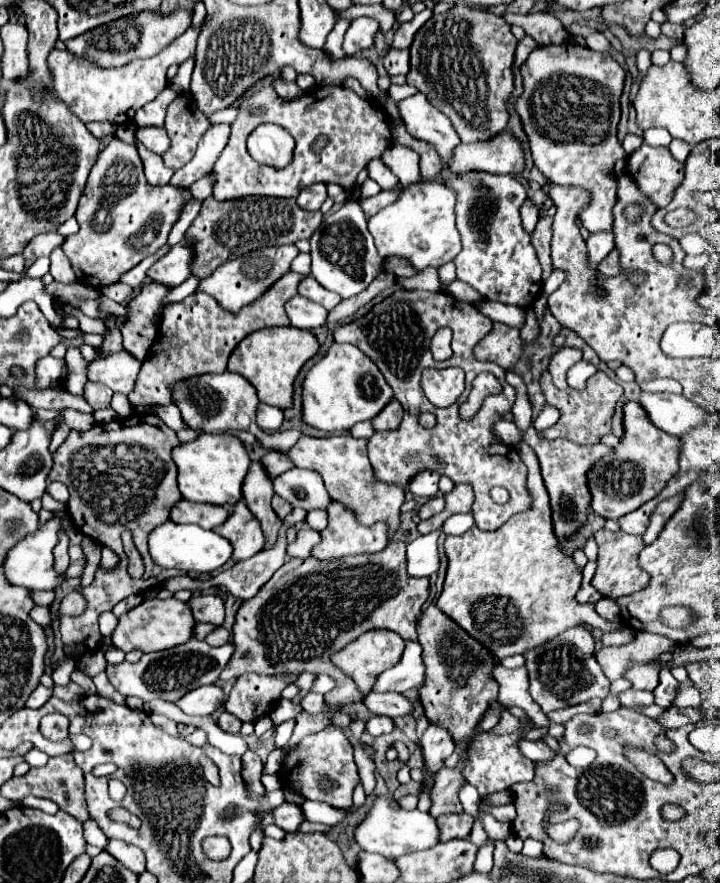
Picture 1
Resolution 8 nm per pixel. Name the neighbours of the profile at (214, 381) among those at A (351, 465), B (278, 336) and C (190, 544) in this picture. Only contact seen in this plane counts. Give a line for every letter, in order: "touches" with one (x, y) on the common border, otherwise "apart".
A: touches (294, 443)
B: touches (247, 381)
C: apart

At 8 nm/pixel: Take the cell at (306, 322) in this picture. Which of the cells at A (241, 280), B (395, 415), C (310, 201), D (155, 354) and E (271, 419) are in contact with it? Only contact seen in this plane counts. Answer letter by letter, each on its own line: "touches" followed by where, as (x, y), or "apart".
A: apart
B: apart
C: apart
D: touches (285, 310)
E: apart

